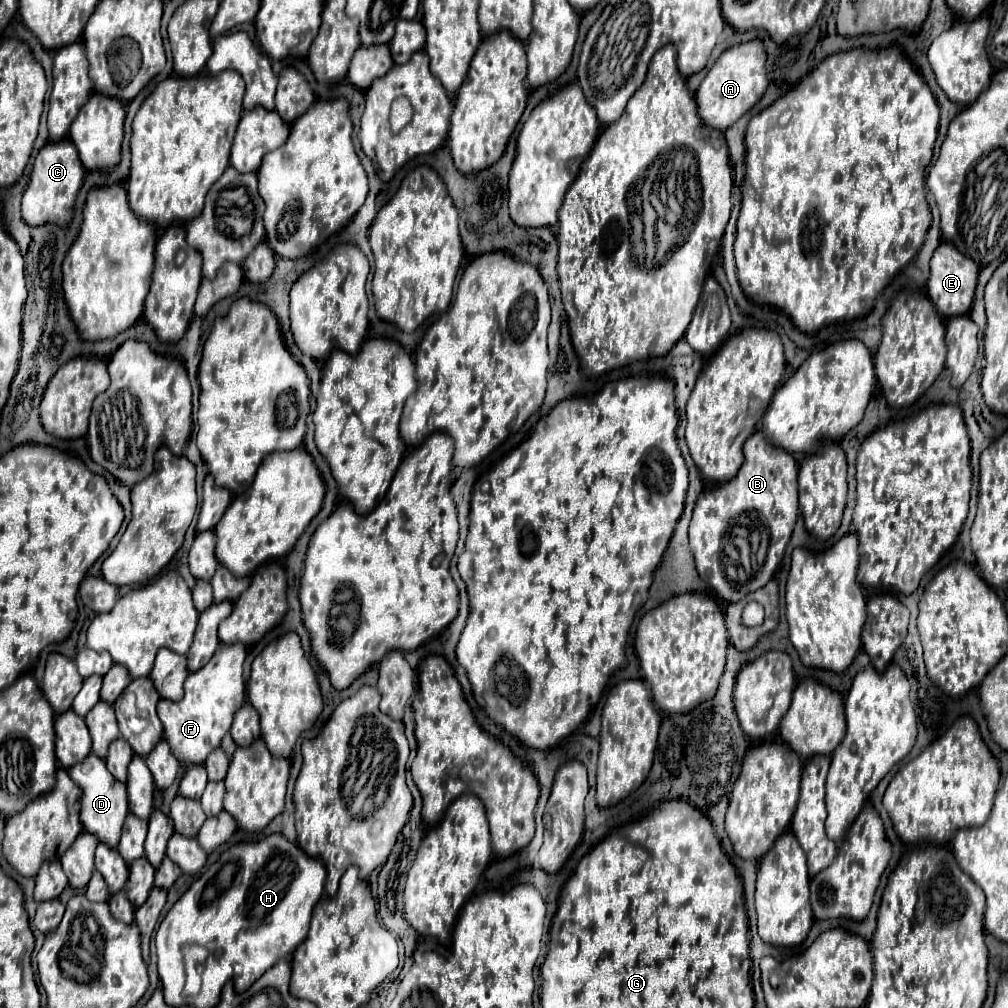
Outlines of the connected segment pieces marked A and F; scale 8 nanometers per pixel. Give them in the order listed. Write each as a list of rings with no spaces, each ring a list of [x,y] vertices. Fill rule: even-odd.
[[[759,39],[735,45],[727,49],[717,63],[711,67],[703,83],[699,85],[695,99],[697,99],[697,115],[703,125],[727,131],[735,121],[745,115],[765,93],[767,89],[767,71],[765,71],[765,49]]]
[[[233,643],[233,645],[219,645],[215,655],[211,657],[211,661],[195,671],[189,673],[187,681],[185,681],[185,697],[179,703],[169,703],[167,699],[157,703],[157,715],[163,723],[163,739],[169,743],[171,753],[175,755],[175,759],[183,765],[203,765],[207,755],[211,751],[215,751],[221,745],[221,739],[225,737],[225,733],[231,729],[231,721],[235,711],[239,711],[239,707],[245,705],[245,681],[243,681],[243,661],[245,661],[247,649],[243,643]]]

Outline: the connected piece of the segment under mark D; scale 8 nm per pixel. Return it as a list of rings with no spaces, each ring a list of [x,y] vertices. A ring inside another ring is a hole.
[[[87,755],[81,763],[75,763],[69,769],[69,777],[73,779],[73,783],[79,787],[81,791],[81,823],[83,829],[87,833],[93,833],[99,837],[101,843],[109,845],[109,847],[117,847],[119,837],[121,837],[121,827],[123,821],[129,813],[127,809],[127,785],[113,779],[113,775],[109,775],[105,761],[97,759],[97,755]]]

